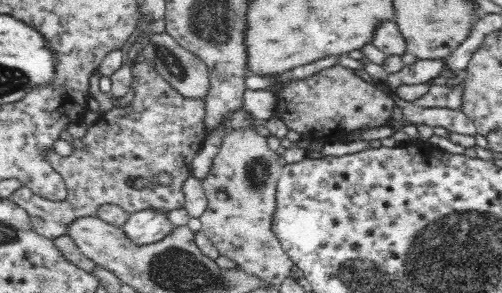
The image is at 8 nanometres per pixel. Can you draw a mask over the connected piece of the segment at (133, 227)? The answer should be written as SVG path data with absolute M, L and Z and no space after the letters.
M154 208L130 212L130 217L122 229L135 244L153 244L163 240L175 230L168 214L169 211L163 212Z

